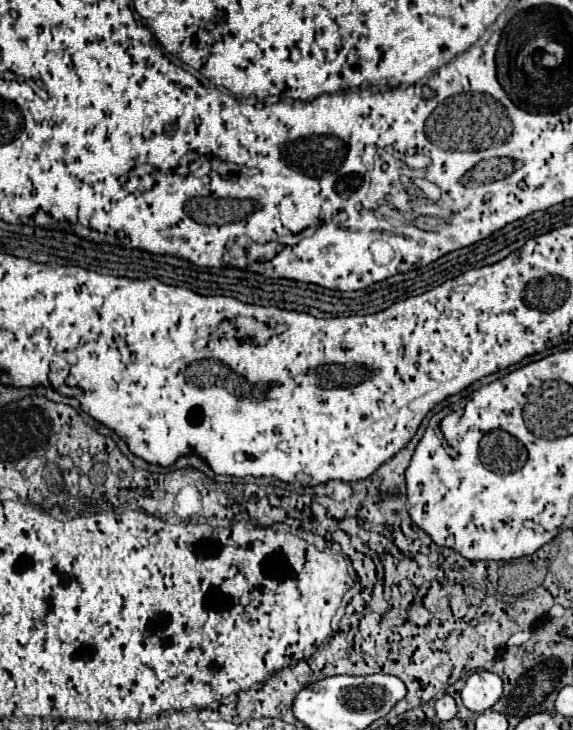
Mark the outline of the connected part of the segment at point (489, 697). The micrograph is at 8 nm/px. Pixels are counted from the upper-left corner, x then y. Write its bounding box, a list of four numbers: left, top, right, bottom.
[461,670,503,714]

